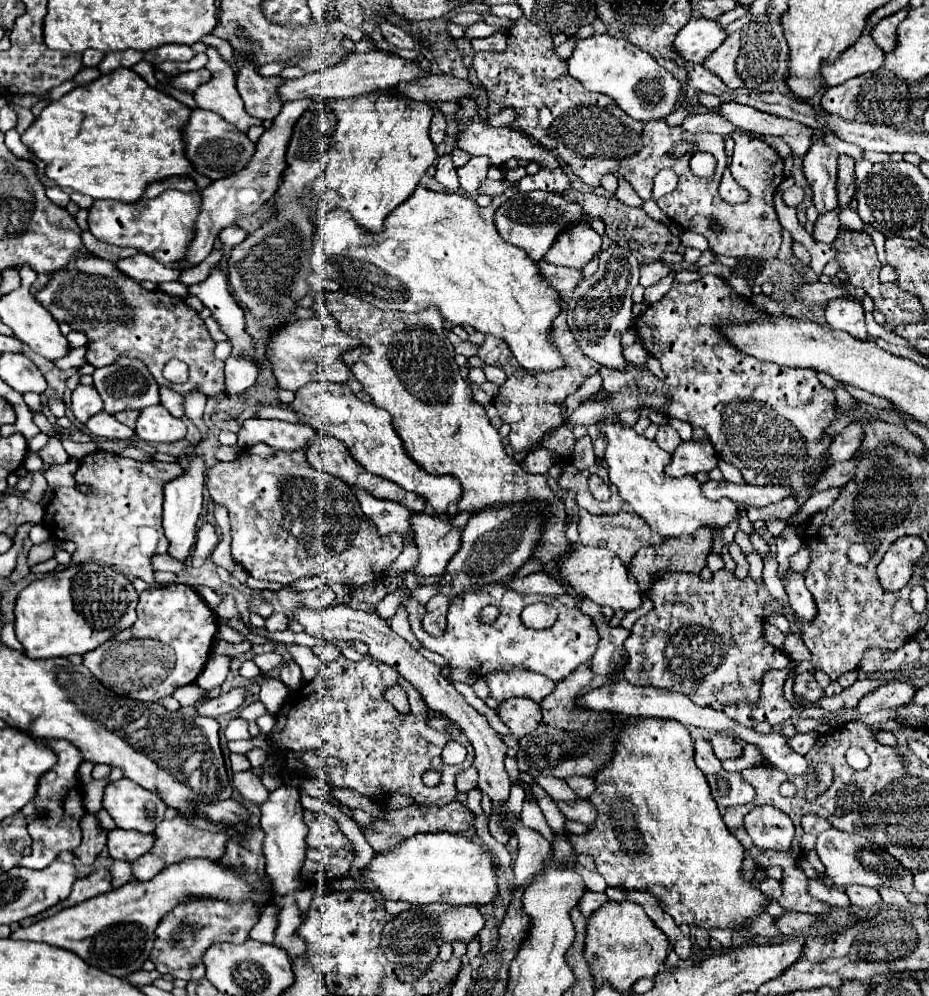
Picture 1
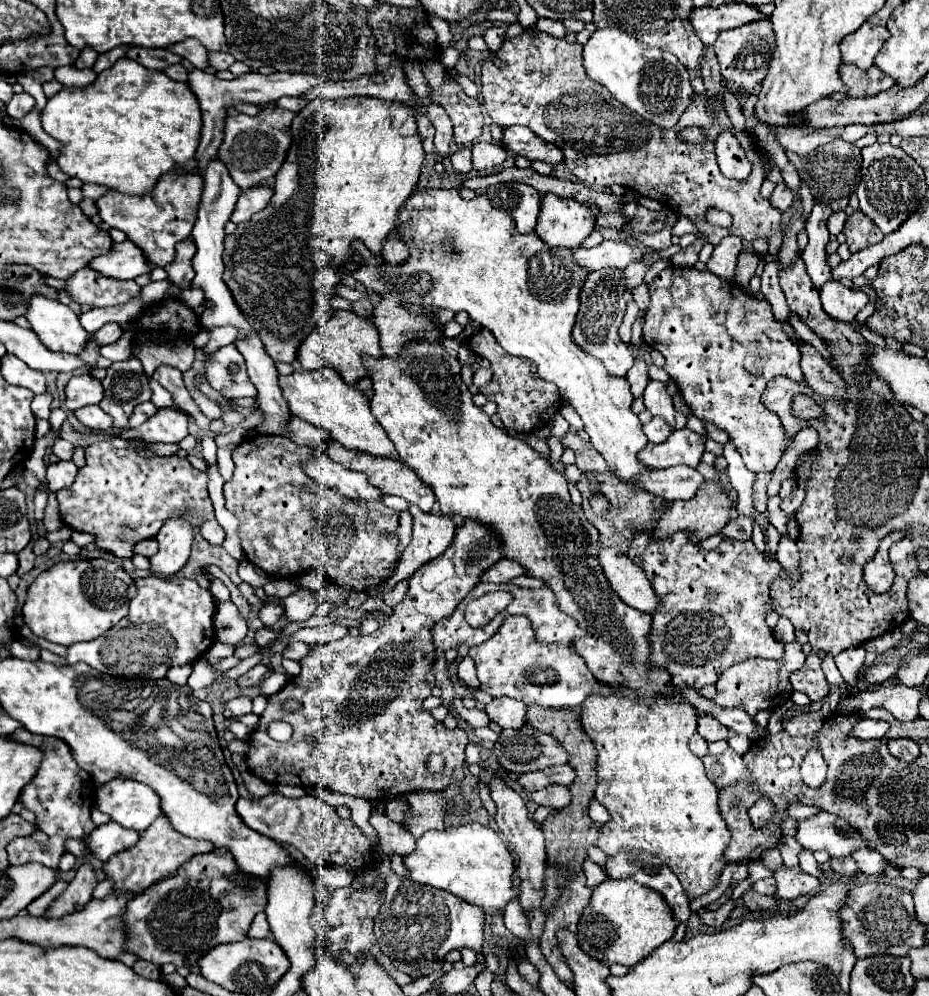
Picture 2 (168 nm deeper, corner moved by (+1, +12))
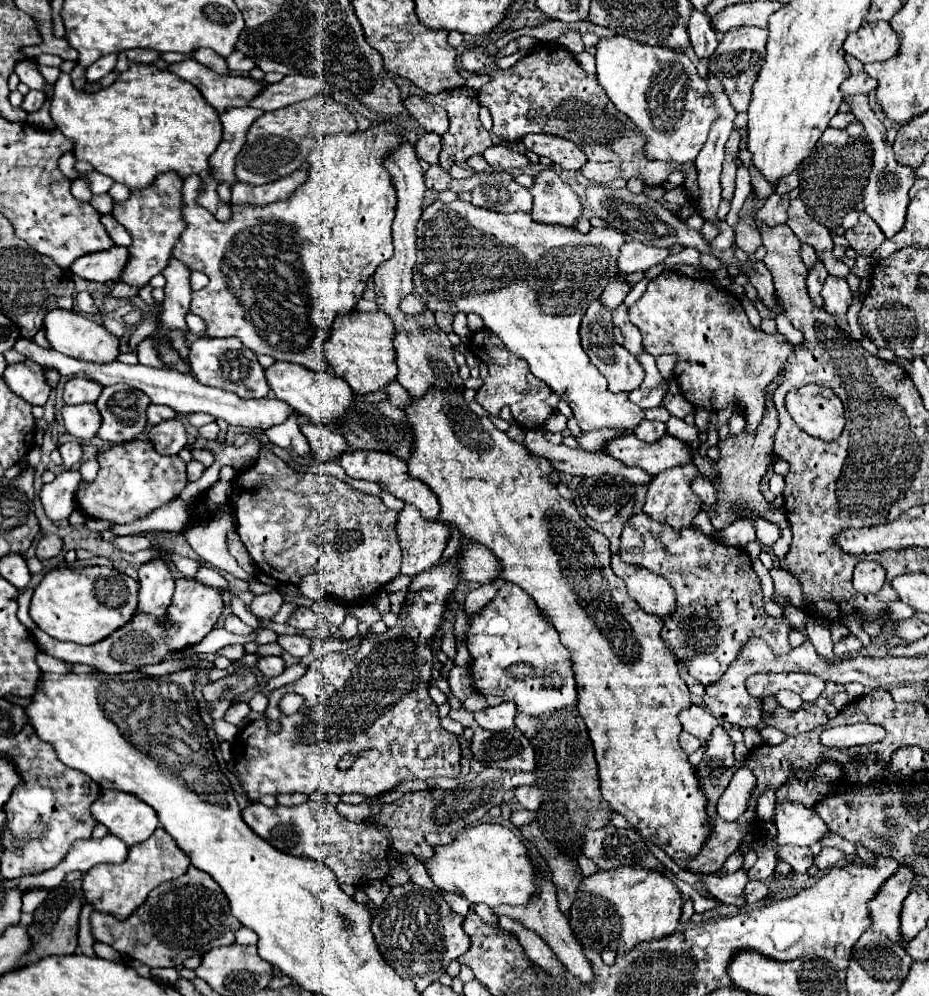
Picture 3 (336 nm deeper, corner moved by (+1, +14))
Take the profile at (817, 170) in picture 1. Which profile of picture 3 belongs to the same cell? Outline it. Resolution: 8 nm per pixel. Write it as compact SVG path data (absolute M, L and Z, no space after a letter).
M818 258L814 268L808 272L808 280L806 280L806 286L808 286L808 294L810 298L816 302L816 306L822 306L822 298L820 298L820 290L822 290L822 284L828 276L828 270L824 268L824 262Z

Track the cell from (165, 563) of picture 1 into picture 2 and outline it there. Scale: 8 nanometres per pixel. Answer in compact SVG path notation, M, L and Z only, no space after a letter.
M154 538L138 542L138 544L136 544L136 548L134 548L134 552L136 552L136 554L142 554L142 556L146 556L146 558L154 556L154 552L156 552L156 550L158 550L158 542L156 542Z

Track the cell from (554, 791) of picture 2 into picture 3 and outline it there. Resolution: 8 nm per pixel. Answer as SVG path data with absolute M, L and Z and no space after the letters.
M520 786L514 790L514 794L526 810L538 810L538 804L542 804L542 790L536 786Z

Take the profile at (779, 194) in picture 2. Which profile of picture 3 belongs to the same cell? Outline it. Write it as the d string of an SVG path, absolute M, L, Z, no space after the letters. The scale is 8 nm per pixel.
M772 194L770 198L766 198L764 206L754 214L754 222L760 220L760 222L766 222L768 226L776 226L776 224L782 224L786 222L786 212L788 212L788 206L790 206L790 196L788 194Z

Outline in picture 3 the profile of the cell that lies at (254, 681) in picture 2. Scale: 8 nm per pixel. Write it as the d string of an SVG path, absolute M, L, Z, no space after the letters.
M264 656L256 662L256 668L268 678L280 676L284 672L284 660L280 656Z

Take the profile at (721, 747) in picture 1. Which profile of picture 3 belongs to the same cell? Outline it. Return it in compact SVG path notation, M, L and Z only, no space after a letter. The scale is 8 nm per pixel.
M690 706L684 712L680 712L680 722L682 728L690 734L694 734L696 738L700 738L702 742L710 740L710 732L720 726L718 718L712 716L708 710L704 710L702 706Z

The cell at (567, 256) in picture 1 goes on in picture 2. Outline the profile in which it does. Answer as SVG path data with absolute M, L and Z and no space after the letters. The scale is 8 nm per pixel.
M544 194L538 214L538 236L550 246L580 248L582 240L594 228L594 214L572 198Z

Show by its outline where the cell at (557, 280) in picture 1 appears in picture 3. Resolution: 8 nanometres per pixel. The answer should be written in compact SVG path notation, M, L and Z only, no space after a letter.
M626 242L622 244L622 252L618 256L618 270L624 274L632 272L646 272L650 266L660 264L668 256L668 248L644 246L642 242Z

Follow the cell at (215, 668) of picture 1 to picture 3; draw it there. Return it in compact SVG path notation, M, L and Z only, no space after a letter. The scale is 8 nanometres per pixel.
M234 614L226 616L226 620L224 620L224 628L226 628L228 632L232 632L232 634L238 634L238 636L248 636L248 634L252 632L252 628L246 626L246 624L244 624L238 616L234 616Z

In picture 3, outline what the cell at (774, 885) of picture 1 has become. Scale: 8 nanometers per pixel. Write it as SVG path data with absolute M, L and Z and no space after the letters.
M748 882L746 888L744 888L744 894L746 894L746 900L748 904L756 904L760 900L764 900L768 896L768 884L766 882Z

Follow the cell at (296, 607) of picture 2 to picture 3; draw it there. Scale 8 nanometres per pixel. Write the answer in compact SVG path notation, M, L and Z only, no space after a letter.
M296 608L292 614L290 614L290 618L288 618L288 626L294 626L294 628L298 628L298 630L310 630L310 628L314 628L316 624L320 622L320 616L318 614L314 614L310 608Z

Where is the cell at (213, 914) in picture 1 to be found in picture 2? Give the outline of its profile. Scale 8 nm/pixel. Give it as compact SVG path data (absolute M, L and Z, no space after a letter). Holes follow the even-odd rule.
M226 850L208 852L192 858L174 878L158 882L146 894L132 898L120 916L126 926L124 950L158 966L166 962L194 966L214 946L246 938L254 916L266 908L266 890L262 882L254 882L252 888L238 886L230 880L234 870L234 858ZM198 892L210 896L198 896Z

